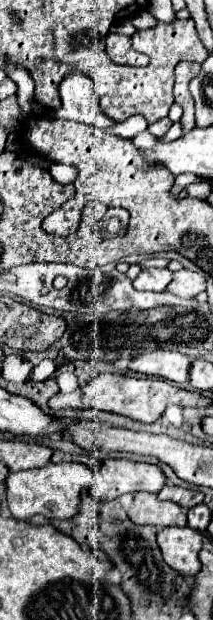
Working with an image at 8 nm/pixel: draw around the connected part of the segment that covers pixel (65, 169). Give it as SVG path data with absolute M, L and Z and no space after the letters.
M51 164L47 172L59 184L73 184L73 180L77 176L77 170L73 170L73 166L67 166L67 164Z

